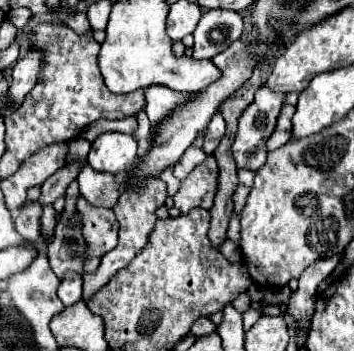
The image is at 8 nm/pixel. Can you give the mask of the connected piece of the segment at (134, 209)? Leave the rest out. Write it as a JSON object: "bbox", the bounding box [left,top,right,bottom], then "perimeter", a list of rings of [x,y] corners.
{"bbox":[83,179,167,297],"perimeter":[[[149,179],[147,185],[143,185],[141,189],[131,189],[131,191],[125,191],[121,193],[117,205],[113,207],[115,215],[117,215],[117,223],[119,223],[119,243],[113,251],[109,251],[103,259],[101,259],[101,265],[95,273],[91,275],[83,275],[83,297],[91,297],[95,293],[95,289],[101,289],[119,269],[127,267],[129,261],[143,249],[143,245],[147,243],[147,235],[151,233],[157,217],[155,217],[155,211],[157,207],[163,205],[167,193],[165,193],[165,183],[161,179]]]}

